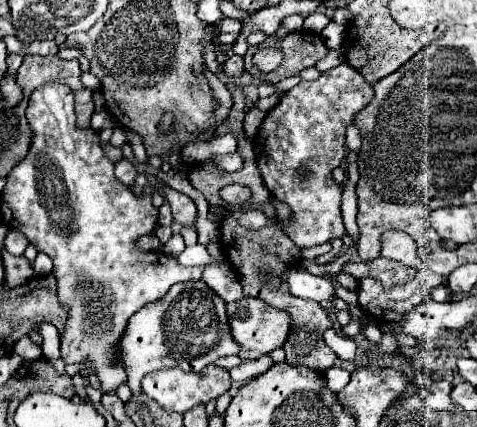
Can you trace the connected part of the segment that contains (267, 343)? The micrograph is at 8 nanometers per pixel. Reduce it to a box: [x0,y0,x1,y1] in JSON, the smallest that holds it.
[227,298,291,360]

